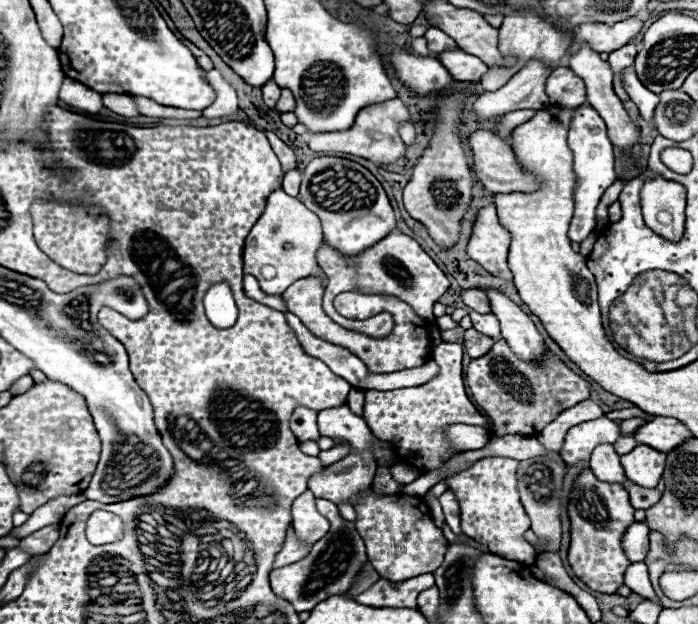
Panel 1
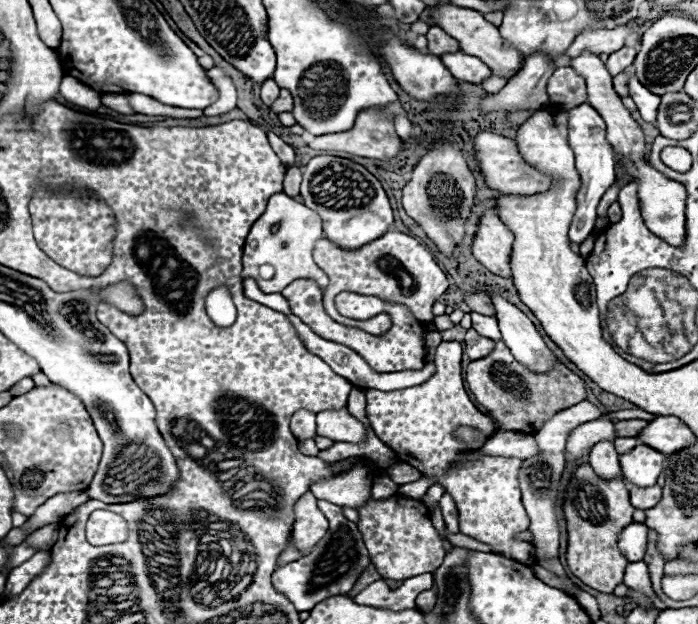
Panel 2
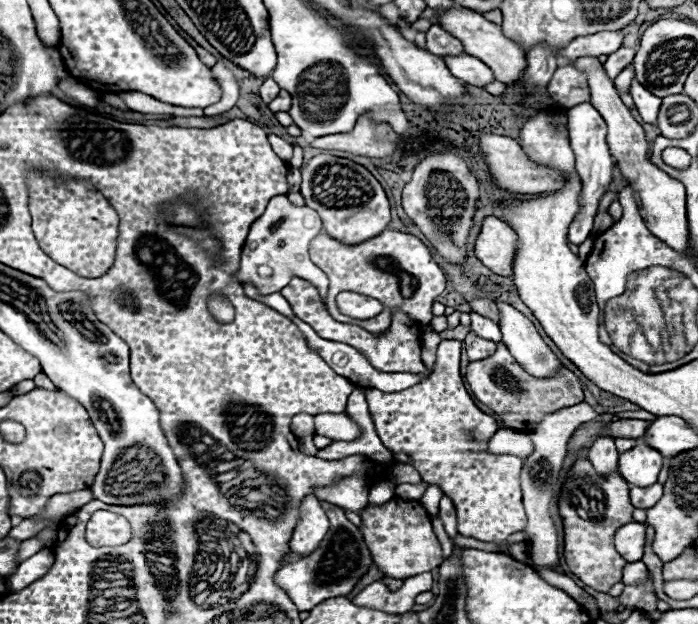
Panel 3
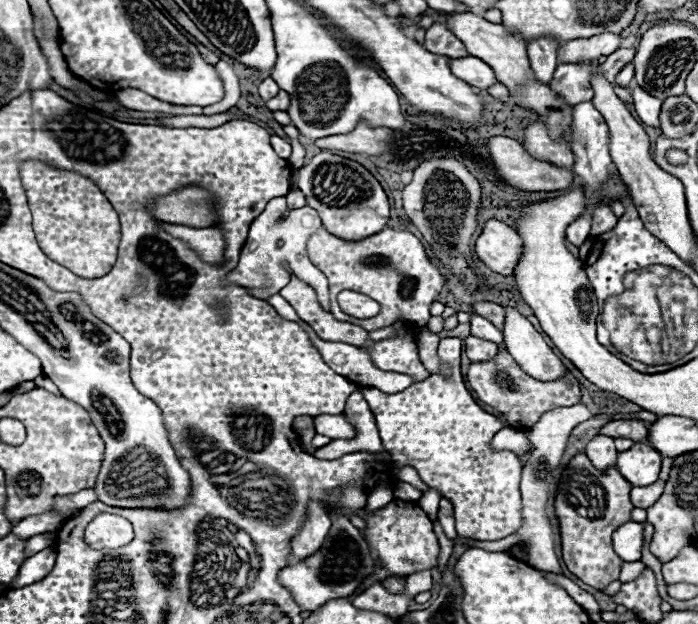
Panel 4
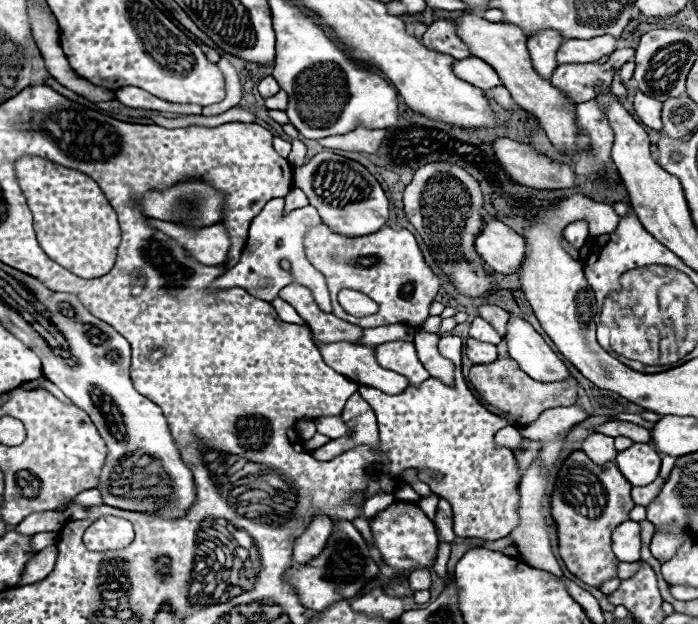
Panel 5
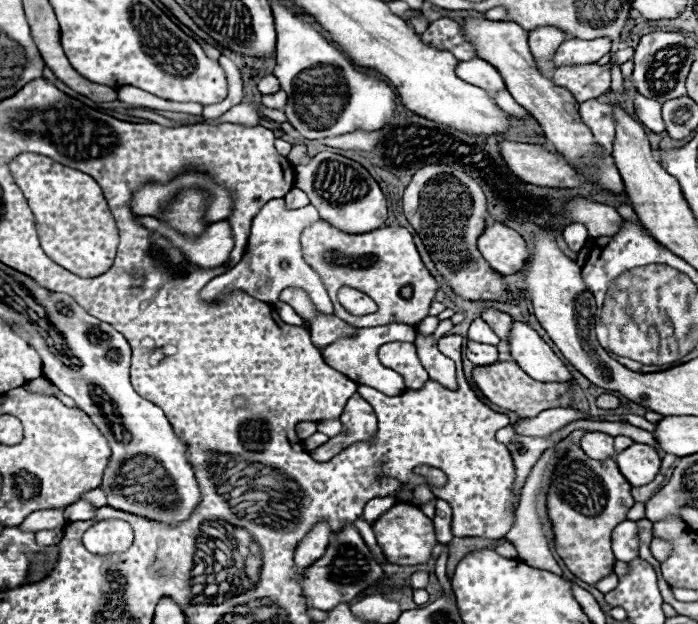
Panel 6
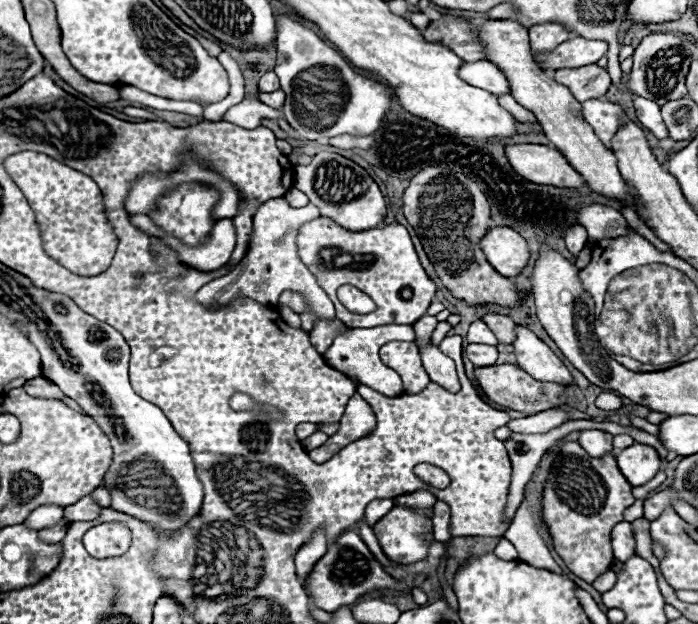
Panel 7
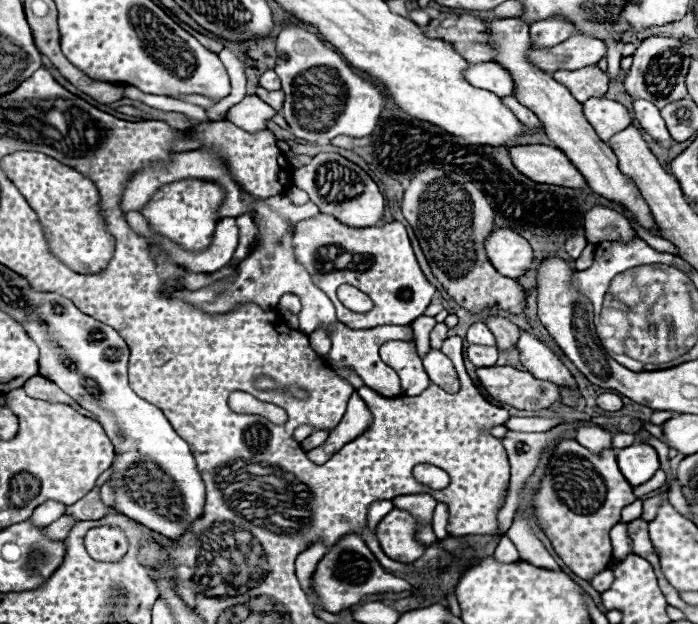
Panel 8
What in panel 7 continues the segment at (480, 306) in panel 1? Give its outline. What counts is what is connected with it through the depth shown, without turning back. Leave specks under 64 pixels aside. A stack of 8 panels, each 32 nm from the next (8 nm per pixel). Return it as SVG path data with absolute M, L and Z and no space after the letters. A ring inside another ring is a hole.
M488 312L488 314L484 314L484 318L482 318L482 320L492 328L492 332L494 332L494 334L496 334L496 338L498 338L498 342L502 342L502 344L512 344L516 324L514 324L508 316Z

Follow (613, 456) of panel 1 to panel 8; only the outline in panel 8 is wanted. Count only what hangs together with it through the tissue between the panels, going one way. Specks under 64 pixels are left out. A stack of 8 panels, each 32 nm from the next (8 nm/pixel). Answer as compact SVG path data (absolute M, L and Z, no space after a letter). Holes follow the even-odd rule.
M582 426L576 430L578 436L576 440L588 448L592 454L600 454L604 448L612 448L612 434L604 428L596 428L596 426Z

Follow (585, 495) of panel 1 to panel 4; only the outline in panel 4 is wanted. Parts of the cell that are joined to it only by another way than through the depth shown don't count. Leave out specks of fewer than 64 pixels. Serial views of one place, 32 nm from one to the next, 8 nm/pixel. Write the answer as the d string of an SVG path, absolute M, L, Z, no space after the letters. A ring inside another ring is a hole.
M580 454L580 460L574 460L572 464L572 498L556 498L556 516L560 520L560 536L562 536L562 558L568 566L568 570L578 576L584 584L604 590L610 582L620 580L620 566L624 560L614 552L612 548L612 534L620 524L626 524L630 518L630 512L634 510L634 504L630 502L630 484L620 476L616 468L608 472L598 472L592 462Z

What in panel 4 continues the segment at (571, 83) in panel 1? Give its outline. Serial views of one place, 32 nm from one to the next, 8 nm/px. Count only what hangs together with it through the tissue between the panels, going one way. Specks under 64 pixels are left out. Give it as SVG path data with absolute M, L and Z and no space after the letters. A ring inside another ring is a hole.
M560 64L554 72L550 88L568 104L576 106L580 102L592 100L592 88L588 76L592 68L578 66L578 64Z

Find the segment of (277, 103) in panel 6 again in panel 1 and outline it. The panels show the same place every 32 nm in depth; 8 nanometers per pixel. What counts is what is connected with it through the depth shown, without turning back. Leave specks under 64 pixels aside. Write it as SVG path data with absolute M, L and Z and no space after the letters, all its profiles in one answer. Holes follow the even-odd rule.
M282 90L282 96L280 96L278 104L276 104L276 112L294 112L294 108L296 108L296 100L294 100L292 92Z

